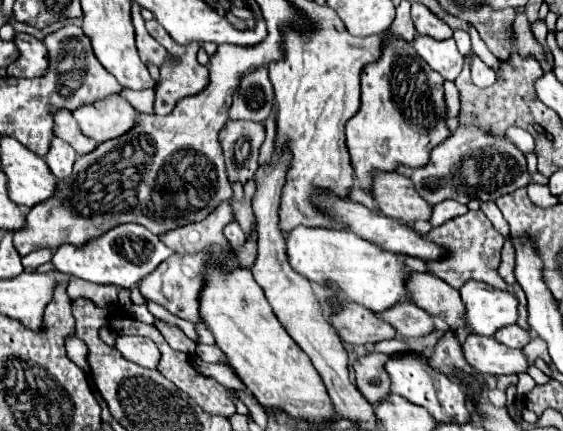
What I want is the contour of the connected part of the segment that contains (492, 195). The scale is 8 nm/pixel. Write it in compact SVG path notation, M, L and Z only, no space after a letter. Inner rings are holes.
M474 126L458 128L452 132L452 136L448 136L442 144L438 144L438 148L432 150L426 166L398 168L398 172L414 182L418 194L426 198L428 204L438 204L444 198L452 198L464 204L470 198L496 200L502 194L530 184L524 154L506 138L490 138L486 132Z

